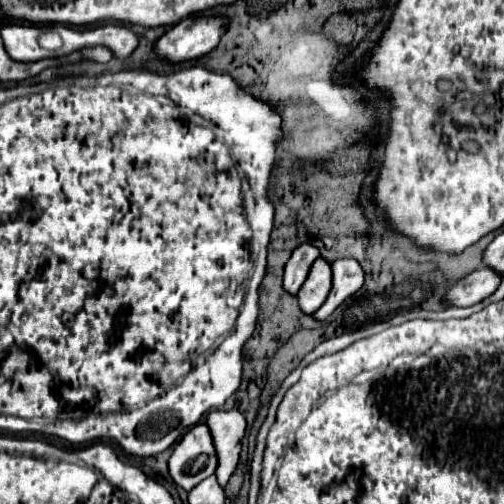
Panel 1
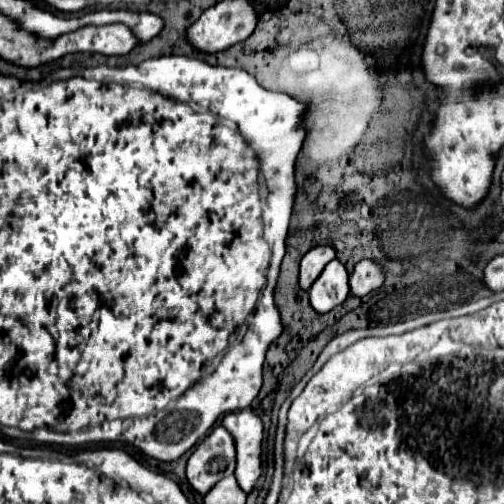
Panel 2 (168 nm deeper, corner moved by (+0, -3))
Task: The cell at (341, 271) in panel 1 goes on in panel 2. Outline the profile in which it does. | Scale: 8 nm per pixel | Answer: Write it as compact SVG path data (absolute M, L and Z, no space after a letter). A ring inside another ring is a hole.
M361 260L355 264L355 268L349 274L349 286L351 296L365 296L367 290L375 290L383 284L383 272L375 266L371 260Z

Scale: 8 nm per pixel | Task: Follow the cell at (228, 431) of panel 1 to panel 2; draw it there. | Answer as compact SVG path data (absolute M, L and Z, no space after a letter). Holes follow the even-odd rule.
M237 410L229 412L221 418L221 426L231 432L235 440L237 452L237 468L235 478L239 488L251 492L255 480L261 474L261 438L263 438L263 424L251 410Z

